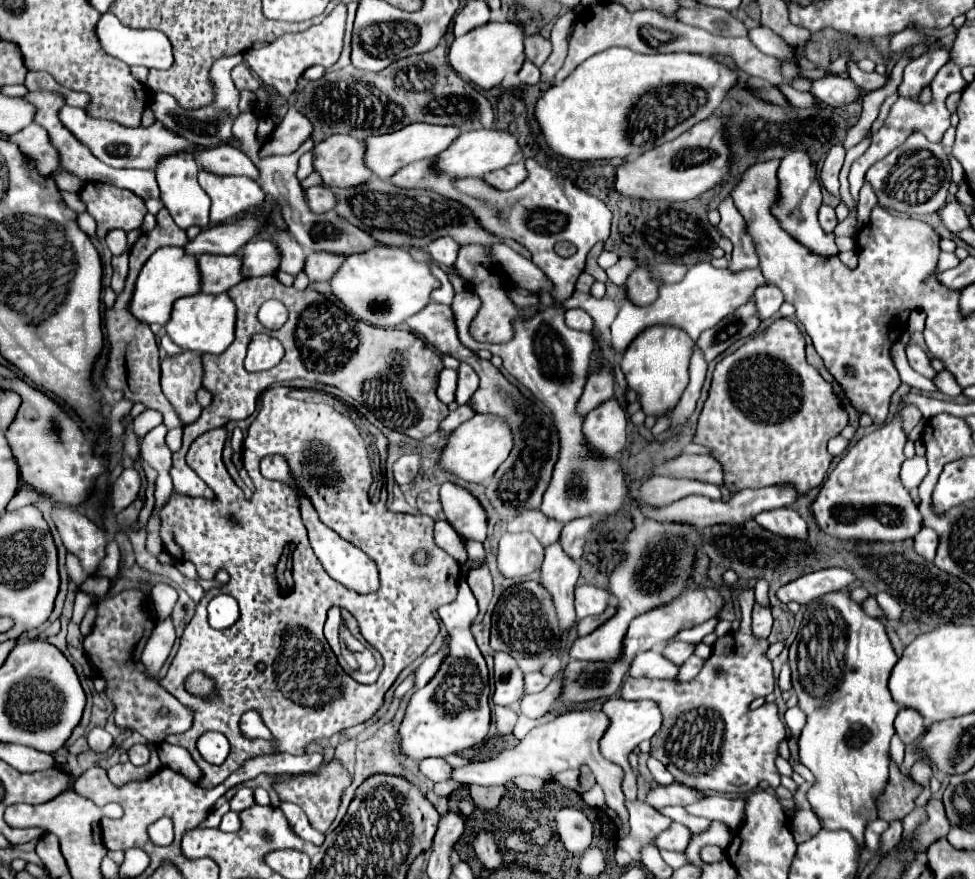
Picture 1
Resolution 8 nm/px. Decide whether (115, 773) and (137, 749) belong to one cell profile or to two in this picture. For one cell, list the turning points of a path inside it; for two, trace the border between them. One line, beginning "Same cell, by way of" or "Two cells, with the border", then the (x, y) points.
Two cells, with the border (129, 761), (134, 766), (137, 767), (145, 766), (150, 761), (151, 752), (146, 742)

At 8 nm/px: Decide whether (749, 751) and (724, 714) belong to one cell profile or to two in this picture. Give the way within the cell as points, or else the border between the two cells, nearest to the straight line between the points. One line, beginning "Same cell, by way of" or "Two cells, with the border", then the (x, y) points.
Same cell, by way of (731, 741), (731, 727)

